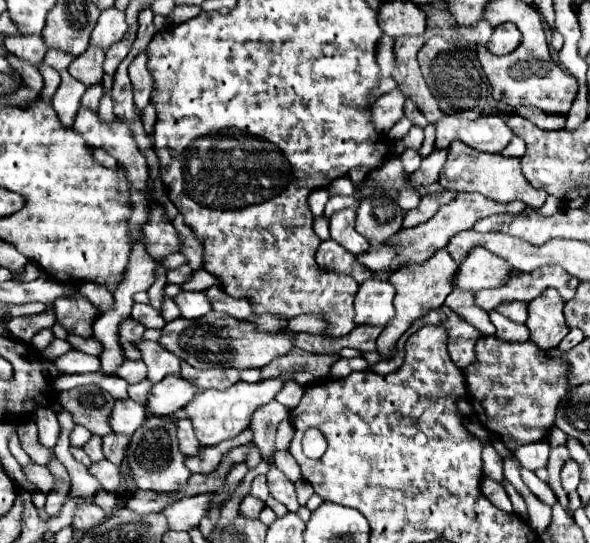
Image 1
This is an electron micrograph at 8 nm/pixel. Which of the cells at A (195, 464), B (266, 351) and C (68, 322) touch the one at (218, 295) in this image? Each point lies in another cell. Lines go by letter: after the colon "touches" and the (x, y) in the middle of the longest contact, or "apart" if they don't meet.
A: apart
B: touches (227, 317)
C: apart

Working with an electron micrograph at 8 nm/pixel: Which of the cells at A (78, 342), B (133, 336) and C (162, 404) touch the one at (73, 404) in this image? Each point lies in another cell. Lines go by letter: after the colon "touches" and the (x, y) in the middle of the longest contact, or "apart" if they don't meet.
A: apart
B: apart
C: apart

